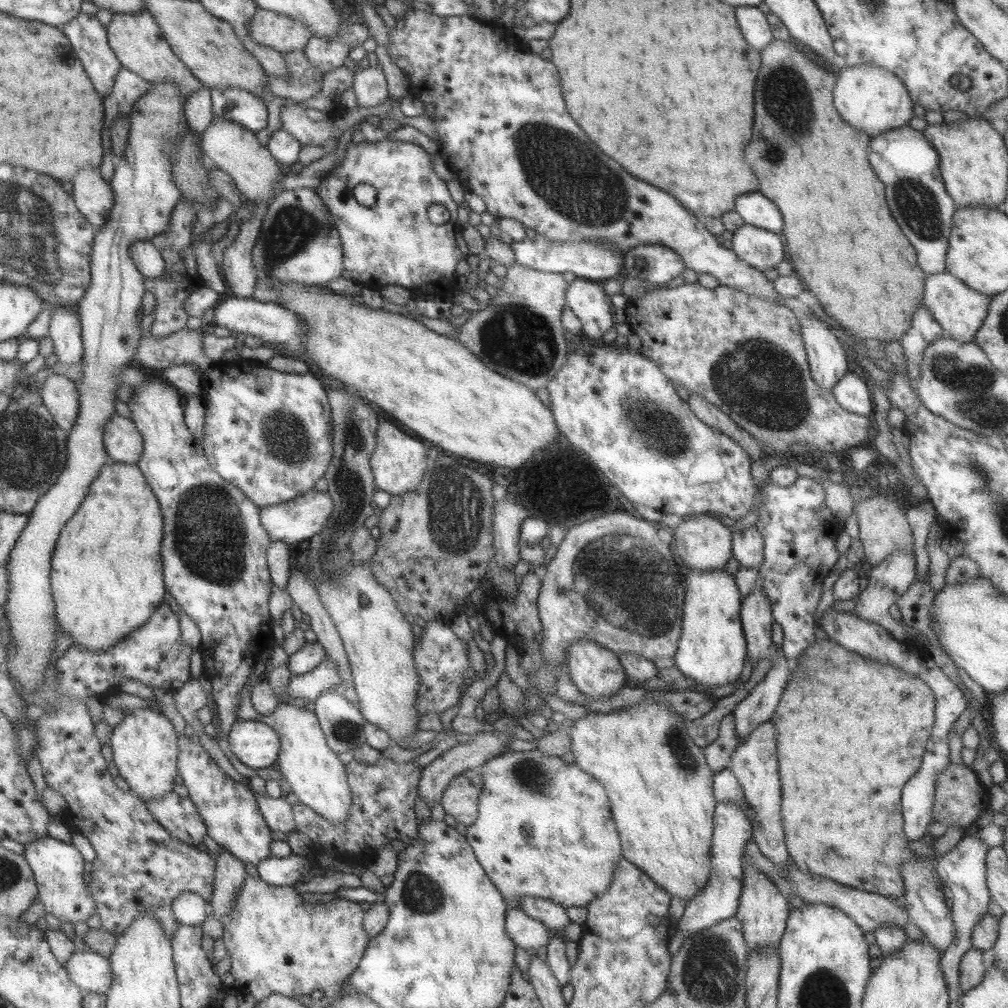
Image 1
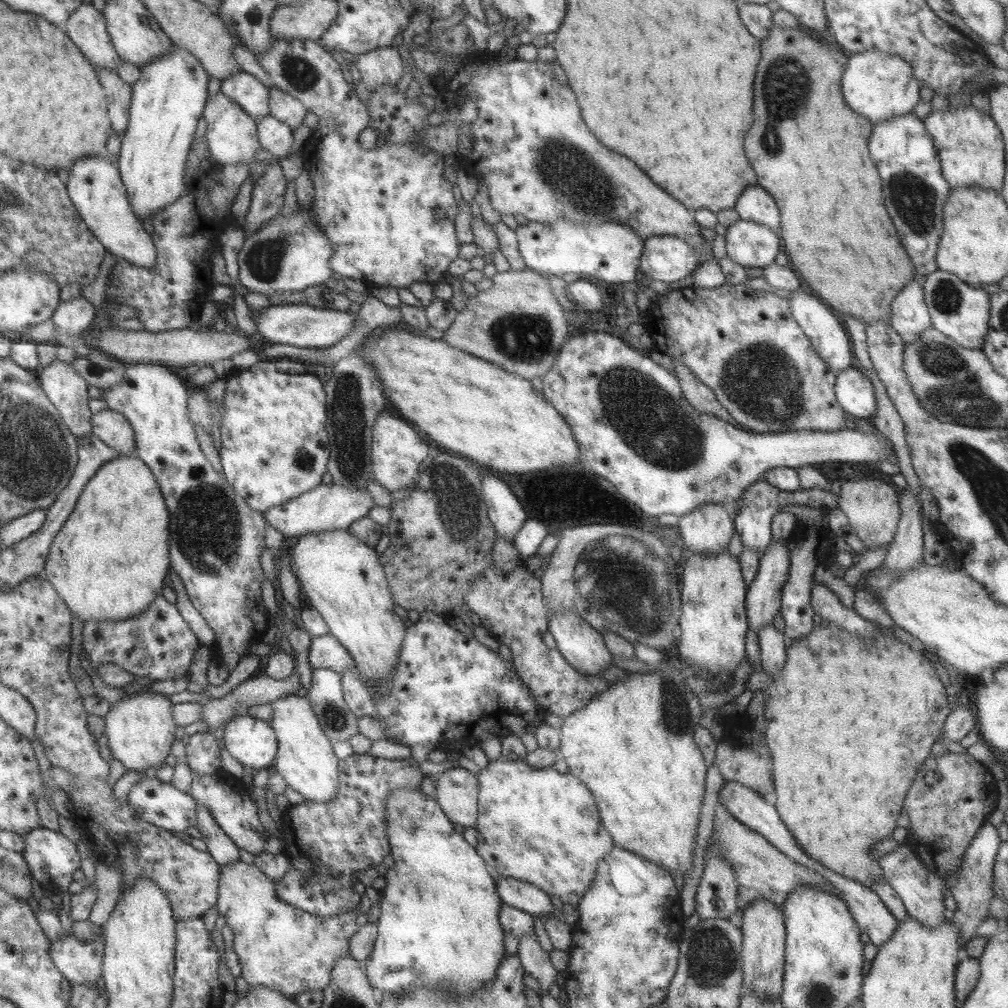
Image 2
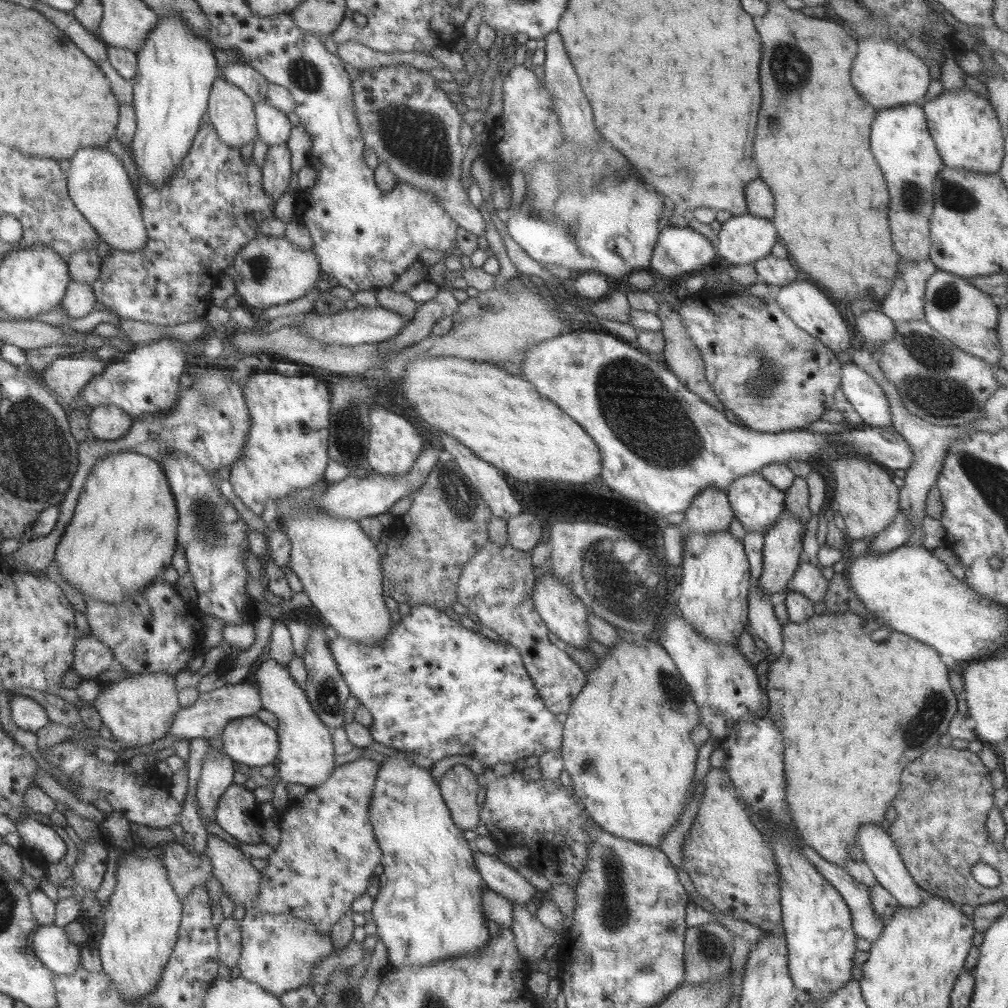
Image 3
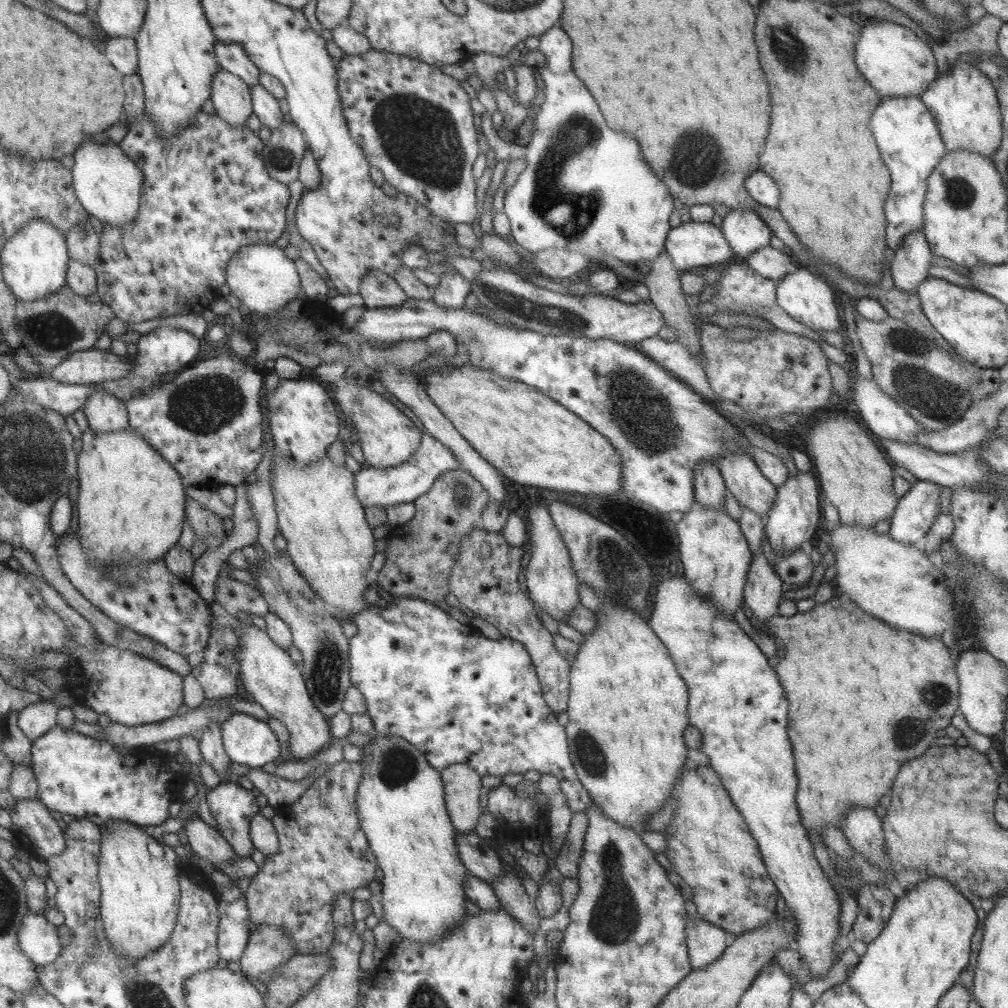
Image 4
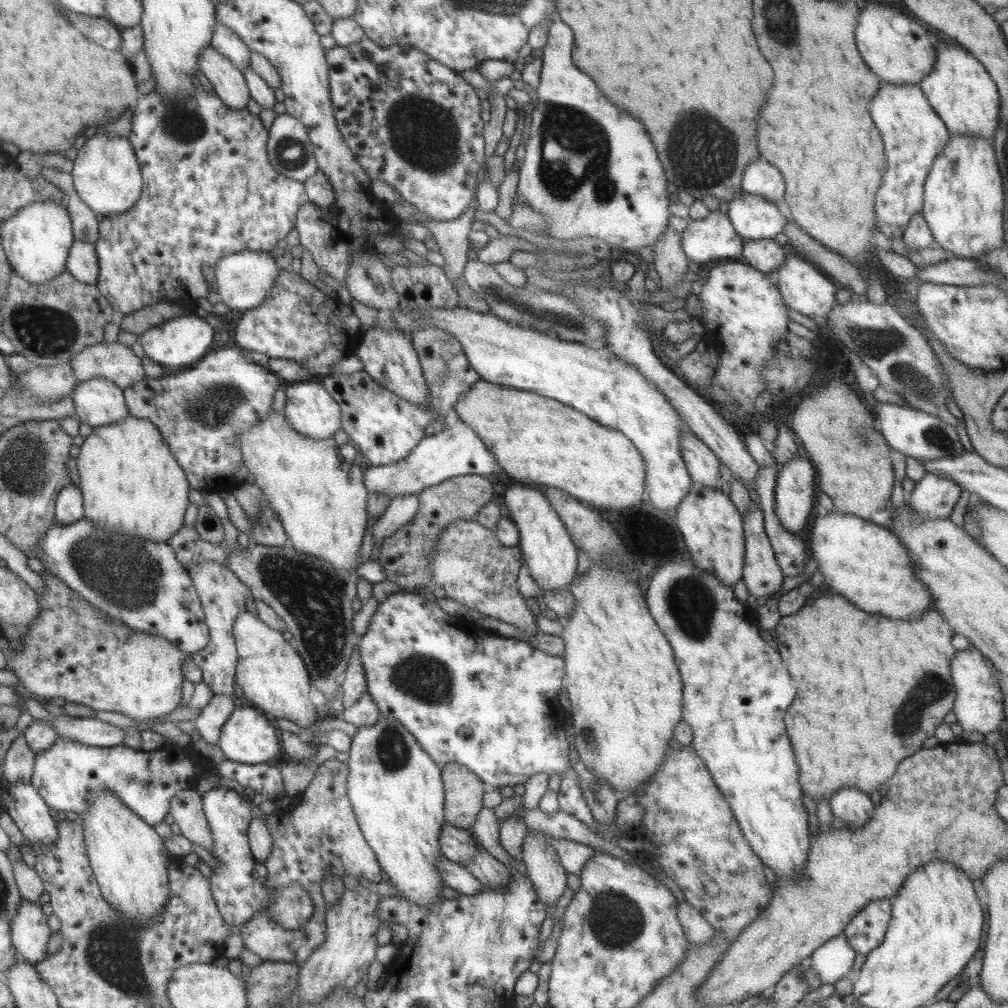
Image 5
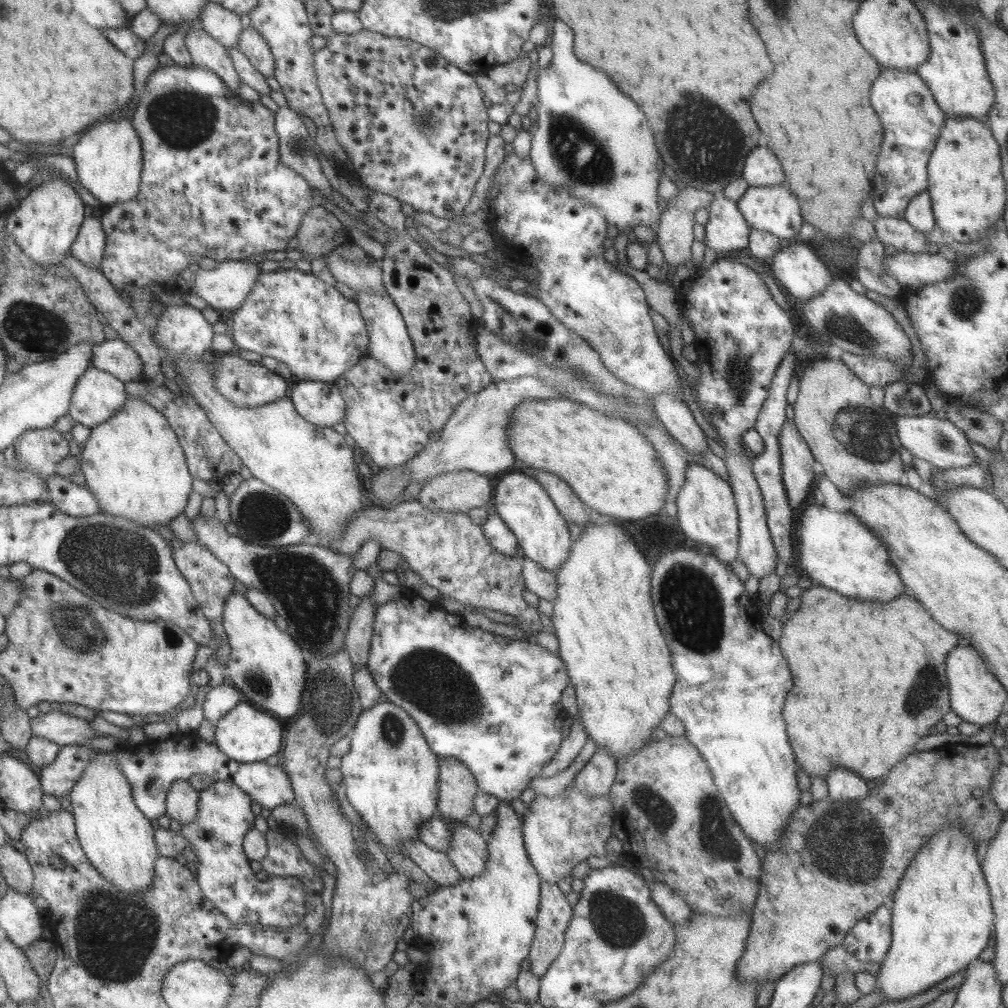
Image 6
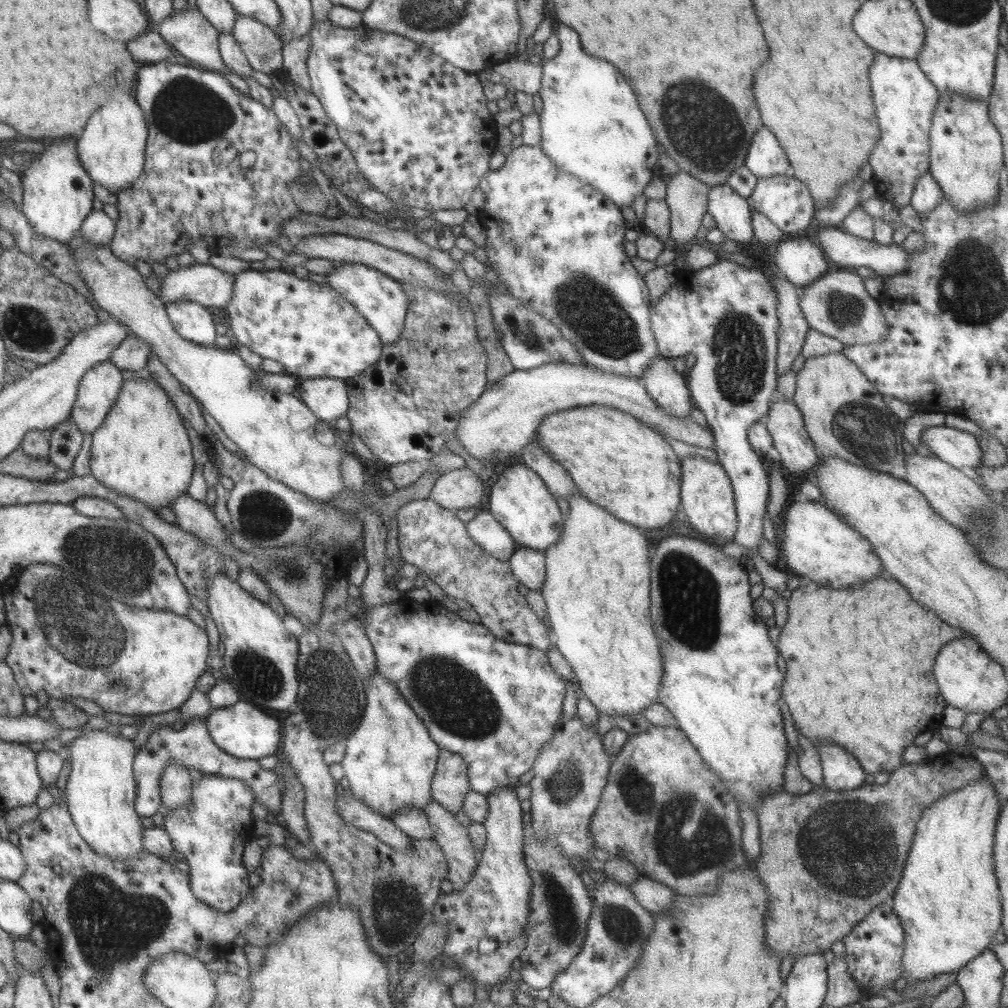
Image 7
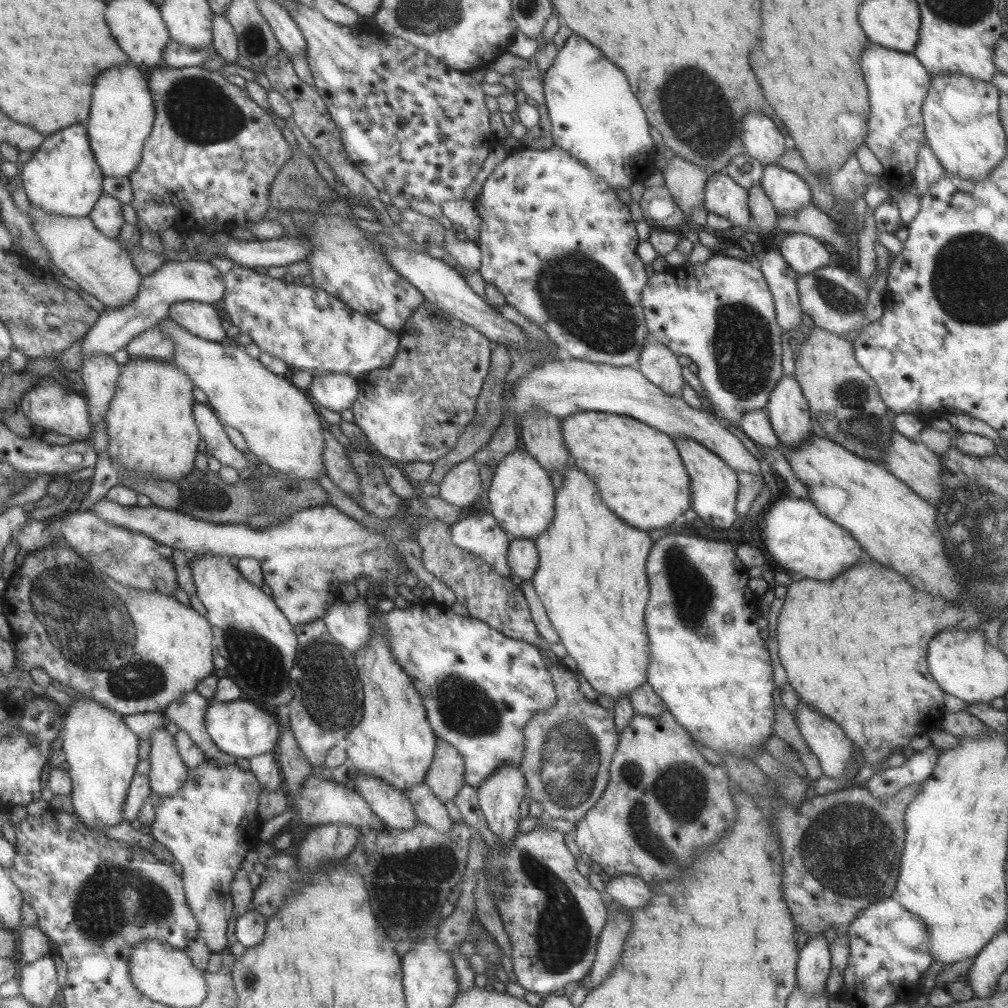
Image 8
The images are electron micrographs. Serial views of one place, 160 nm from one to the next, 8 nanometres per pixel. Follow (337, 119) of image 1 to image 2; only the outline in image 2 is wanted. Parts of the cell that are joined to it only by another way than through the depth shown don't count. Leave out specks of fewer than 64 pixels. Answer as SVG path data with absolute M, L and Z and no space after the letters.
M274 87L269 90L268 96L269 114L286 124L291 130L299 128L303 117L306 113L306 108L289 93L279 90Z

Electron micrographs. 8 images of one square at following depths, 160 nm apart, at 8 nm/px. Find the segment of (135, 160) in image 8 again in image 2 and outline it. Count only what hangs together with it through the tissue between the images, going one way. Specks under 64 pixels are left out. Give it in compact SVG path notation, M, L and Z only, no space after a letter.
M87 156L78 158L68 174L66 183L68 198L87 229L101 242L103 249L129 264L151 268L156 263L156 250L151 235L145 232L141 222L131 213L117 166L104 156Z

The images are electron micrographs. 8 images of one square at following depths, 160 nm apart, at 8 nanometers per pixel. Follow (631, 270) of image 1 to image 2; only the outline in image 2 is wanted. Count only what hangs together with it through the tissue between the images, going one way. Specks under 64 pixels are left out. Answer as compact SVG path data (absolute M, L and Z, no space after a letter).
M653 236L643 242L638 268L659 287L675 284L699 266L695 251L685 241L671 236Z

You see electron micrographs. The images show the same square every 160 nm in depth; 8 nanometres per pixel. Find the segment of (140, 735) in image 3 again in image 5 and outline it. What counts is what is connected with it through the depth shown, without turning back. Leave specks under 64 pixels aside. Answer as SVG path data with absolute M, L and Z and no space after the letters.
M44 570L42 579L44 592L36 594L40 606L38 617L32 620L28 632L20 638L23 651L13 651L5 657L4 670L15 672L19 685L37 696L49 700L57 696L65 702L81 704L95 711L119 712L133 721L151 721L173 712L182 704L181 662L189 660L191 654L181 652L177 646L169 644L160 636L133 630L124 624L113 623L109 616L89 604L62 580Z

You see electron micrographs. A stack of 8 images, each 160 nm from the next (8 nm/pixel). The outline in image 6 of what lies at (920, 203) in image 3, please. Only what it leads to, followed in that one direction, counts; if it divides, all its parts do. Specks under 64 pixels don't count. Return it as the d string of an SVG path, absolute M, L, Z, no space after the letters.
M881 67L872 82L869 100L883 129L870 197L877 215L903 219L909 200L927 189L928 158L946 116L915 70Z

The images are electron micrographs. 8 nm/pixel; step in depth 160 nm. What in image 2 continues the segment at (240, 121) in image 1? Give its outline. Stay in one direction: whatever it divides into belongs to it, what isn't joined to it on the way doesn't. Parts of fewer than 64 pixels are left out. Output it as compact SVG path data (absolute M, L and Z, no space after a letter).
M245 71L234 72L224 78L218 92L237 102L243 112L255 121L269 115L269 89Z

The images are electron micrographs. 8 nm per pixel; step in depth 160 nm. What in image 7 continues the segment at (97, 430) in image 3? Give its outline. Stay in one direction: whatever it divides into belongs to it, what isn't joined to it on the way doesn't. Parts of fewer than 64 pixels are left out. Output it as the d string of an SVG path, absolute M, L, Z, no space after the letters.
M108 360L97 363L83 373L70 418L83 432L92 434L108 415L119 396L123 374Z

